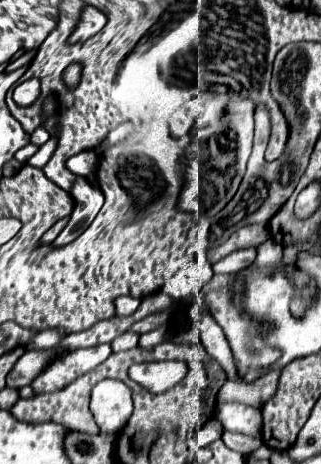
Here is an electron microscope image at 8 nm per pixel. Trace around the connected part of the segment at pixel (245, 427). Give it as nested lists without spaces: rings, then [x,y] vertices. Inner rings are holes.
[[[218,404],[216,418],[224,428],[240,434],[252,434],[260,438],[262,430],[262,414],[258,408],[246,404]]]

